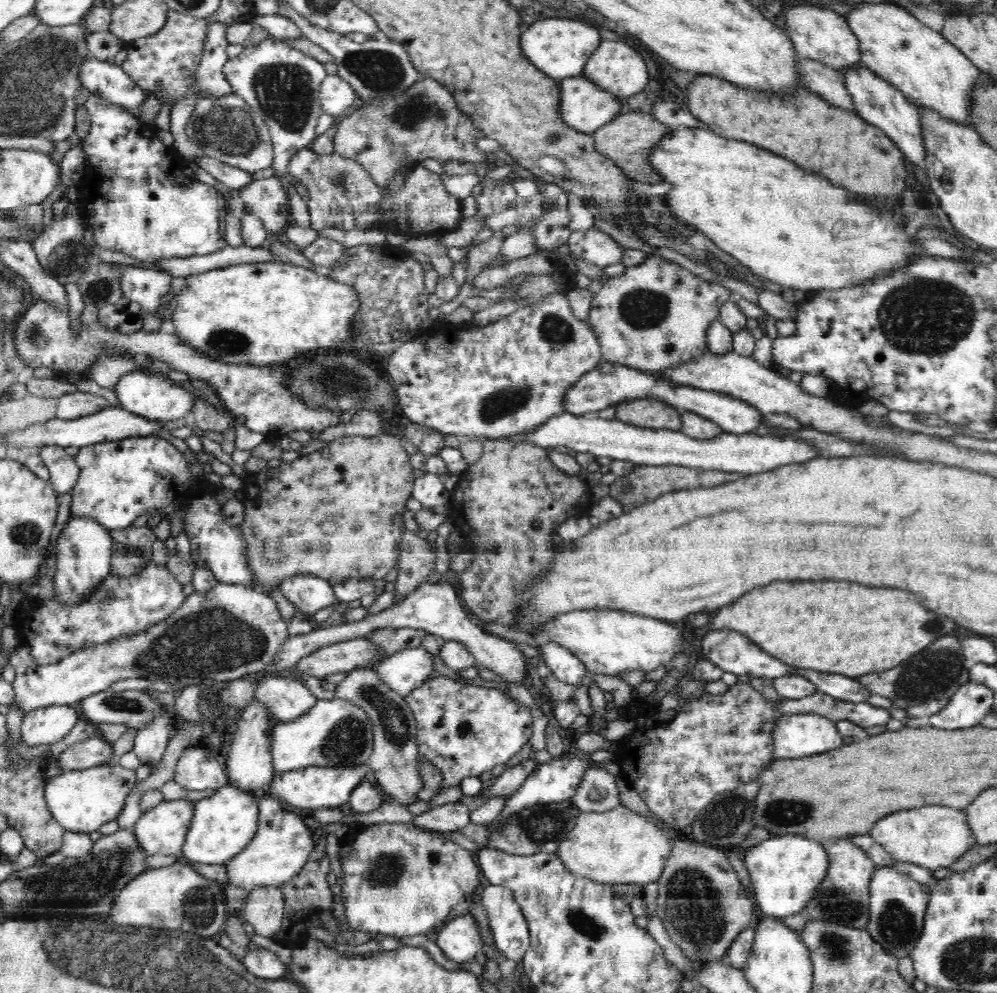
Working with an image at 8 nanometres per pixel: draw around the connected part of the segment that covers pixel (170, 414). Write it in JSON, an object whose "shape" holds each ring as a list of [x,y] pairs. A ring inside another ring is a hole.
{"shape":[[[144,370],[134,371],[120,377],[113,391],[118,397],[118,402],[123,410],[132,412],[133,414],[156,421],[176,420],[176,418],[184,418],[192,408],[192,394],[186,392],[184,388],[180,388],[180,383],[171,379],[164,379],[158,374],[150,374]]]}

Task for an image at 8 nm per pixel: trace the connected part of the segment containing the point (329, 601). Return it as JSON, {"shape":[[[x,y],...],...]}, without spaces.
{"shape":[[[297,575],[284,579],[280,592],[299,612],[314,615],[318,610],[338,602],[333,586],[326,579],[311,575]]]}

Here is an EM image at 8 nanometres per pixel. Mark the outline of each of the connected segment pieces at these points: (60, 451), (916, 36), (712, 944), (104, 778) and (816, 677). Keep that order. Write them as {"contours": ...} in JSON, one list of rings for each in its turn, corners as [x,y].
{"contours":[[[[50,445],[38,448],[36,453],[44,461],[50,474],[50,484],[60,494],[66,494],[76,486],[80,474],[79,466],[75,457],[68,455],[64,448]]],[[[860,4],[848,14],[847,24],[858,39],[864,66],[904,91],[905,97],[919,108],[932,107],[946,119],[970,123],[969,91],[981,72],[941,32],[926,28],[894,4]]],[[[689,838],[674,842],[673,852],[657,882],[660,889],[656,914],[672,942],[689,960],[702,963],[724,960],[736,937],[759,920],[754,915],[751,894],[746,893],[738,880],[724,850],[698,844]]],[[[100,764],[82,770],[64,771],[47,780],[44,800],[52,818],[70,832],[91,833],[105,822],[118,818],[126,797],[136,784],[134,770],[120,764]]],[[[802,670],[799,674],[804,679],[812,682],[819,692],[828,694],[832,698],[848,702],[864,702],[871,696],[869,688],[858,682],[857,678],[846,678],[842,674],[822,674],[812,670]]]]}

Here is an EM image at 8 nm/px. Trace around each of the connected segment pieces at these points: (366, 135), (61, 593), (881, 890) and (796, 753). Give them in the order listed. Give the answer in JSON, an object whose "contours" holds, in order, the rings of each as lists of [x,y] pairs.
{"contours":[[[[424,78],[414,82],[412,86],[399,94],[386,99],[370,99],[372,104],[364,104],[352,116],[341,117],[334,134],[334,151],[336,155],[356,161],[362,165],[370,179],[378,186],[388,186],[394,181],[402,168],[402,154],[410,156],[412,160],[424,160],[424,158],[436,158],[436,160],[458,160],[459,162],[486,162],[484,152],[476,150],[476,138],[478,127],[474,119],[460,110],[458,102],[452,91],[433,78]]],[[[70,516],[56,544],[56,565],[54,576],[55,600],[61,606],[78,606],[85,604],[93,596],[94,590],[102,586],[106,575],[111,574],[112,547],[107,528],[88,517]]],[[[878,867],[870,878],[869,890],[869,921],[865,930],[869,931],[874,942],[881,943],[886,951],[898,959],[909,957],[925,924],[930,888],[917,879],[908,878],[894,867]]],[[[806,711],[783,716],[777,721],[773,730],[774,750],[772,751],[772,762],[831,752],[834,748],[843,746],[842,738],[843,736],[838,732],[837,723],[825,715]]]]}

